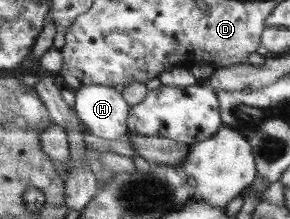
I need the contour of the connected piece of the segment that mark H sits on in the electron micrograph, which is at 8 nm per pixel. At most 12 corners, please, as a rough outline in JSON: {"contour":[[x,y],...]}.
{"contour":[[104,85],[74,93],[86,132],[127,137],[130,105]]}

